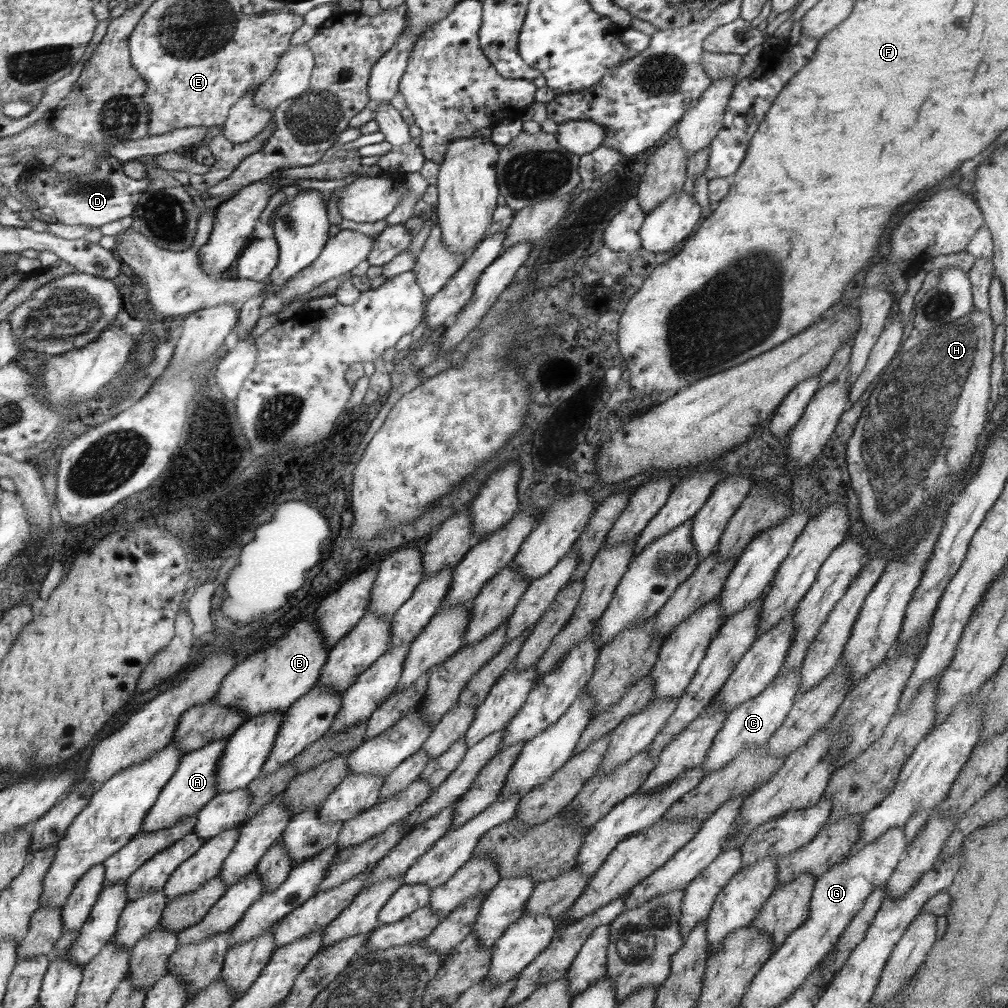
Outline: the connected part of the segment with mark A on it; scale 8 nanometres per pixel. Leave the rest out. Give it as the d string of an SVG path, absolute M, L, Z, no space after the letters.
M227 736L226 739L215 740L204 748L186 752L181 756L176 774L166 784L160 798L154 803L149 814L145 816L145 822L141 828L143 832L170 828L187 816L196 815L218 794L218 763L222 760L228 740L230 740L230 736Z

